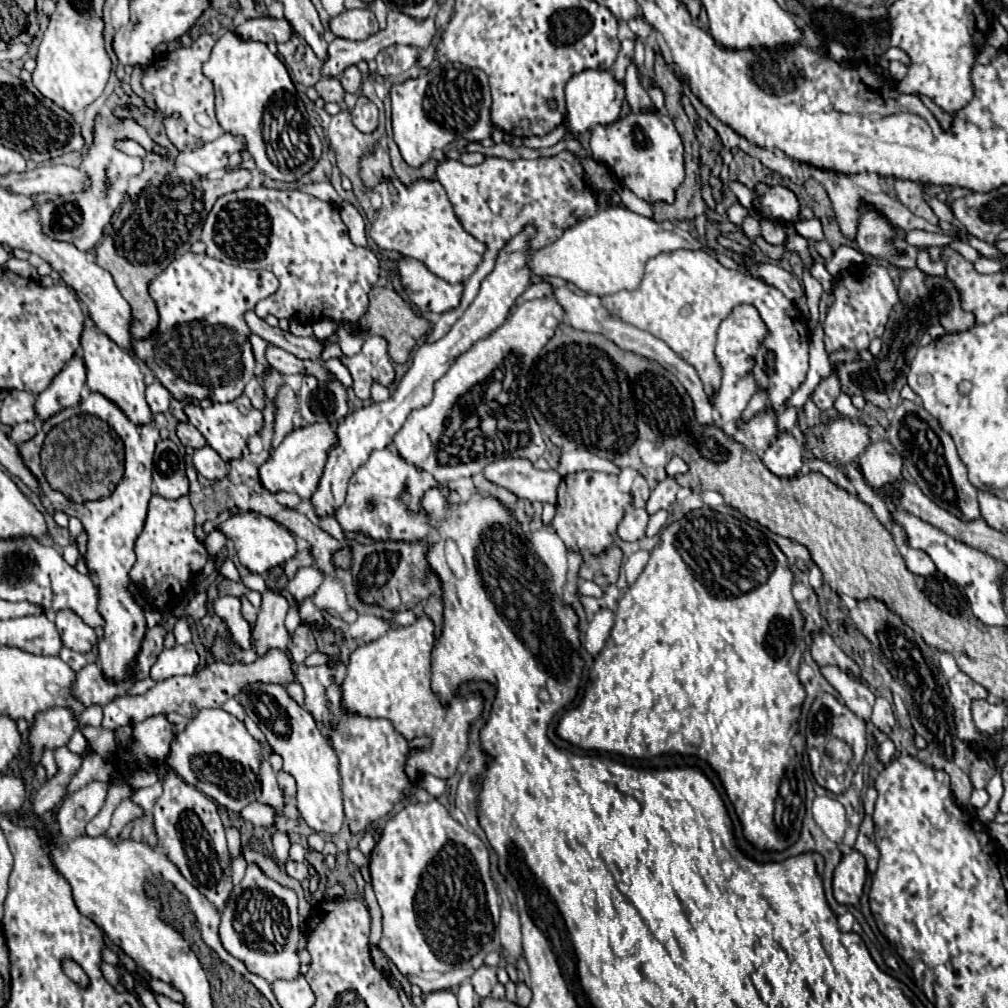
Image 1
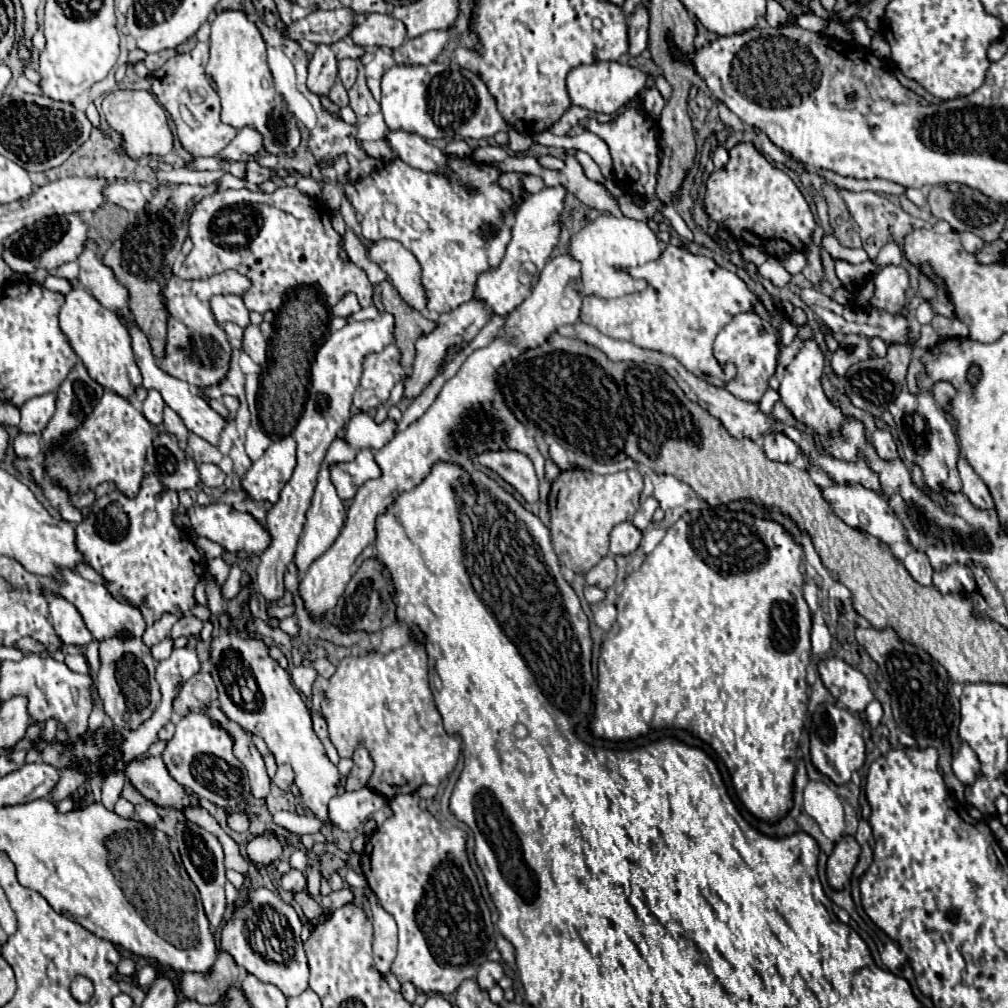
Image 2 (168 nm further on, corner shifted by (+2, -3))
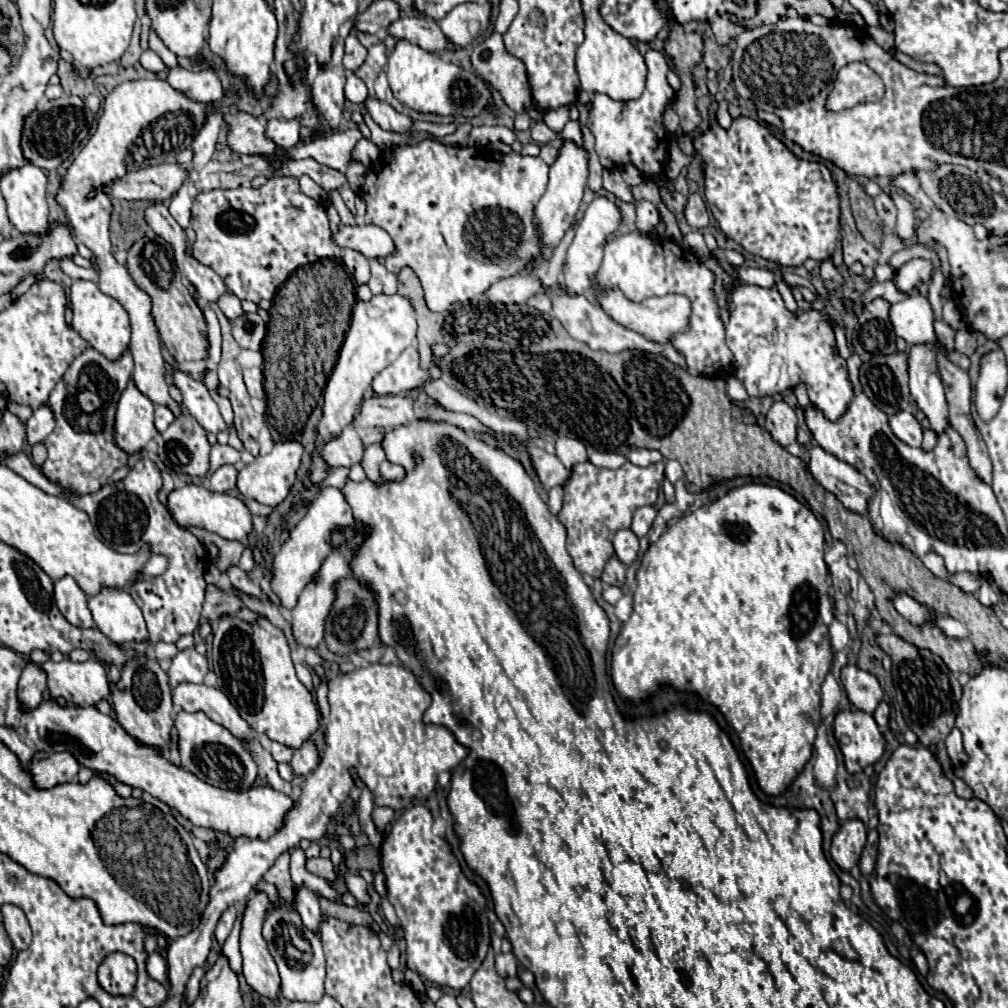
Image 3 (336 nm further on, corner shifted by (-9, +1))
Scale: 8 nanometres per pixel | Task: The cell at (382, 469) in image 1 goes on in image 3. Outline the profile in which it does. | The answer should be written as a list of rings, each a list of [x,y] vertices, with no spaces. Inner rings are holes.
[[[346,426],[338,438],[322,446],[322,456],[332,468],[340,468],[340,466],[350,468],[362,462],[364,450],[366,444],[362,442],[360,434],[352,426]]]

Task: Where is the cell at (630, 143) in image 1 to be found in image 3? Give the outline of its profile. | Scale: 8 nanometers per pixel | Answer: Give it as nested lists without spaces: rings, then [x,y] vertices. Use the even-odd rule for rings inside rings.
[[[648,50],[644,60],[648,64],[648,80],[644,94],[638,100],[630,100],[630,102],[616,102],[604,94],[596,94],[590,106],[588,128],[596,138],[596,152],[604,168],[612,170],[616,166],[630,162],[644,176],[660,178],[664,174],[666,150],[668,150],[668,134],[662,124],[662,112],[666,102],[672,100],[674,90],[666,80],[666,72],[670,68],[664,54],[656,50]]]

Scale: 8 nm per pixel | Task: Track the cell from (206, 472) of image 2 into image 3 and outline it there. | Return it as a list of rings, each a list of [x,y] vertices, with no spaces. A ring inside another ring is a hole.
[[[222,466],[210,474],[210,490],[214,492],[230,492],[236,488],[238,472],[234,466]]]

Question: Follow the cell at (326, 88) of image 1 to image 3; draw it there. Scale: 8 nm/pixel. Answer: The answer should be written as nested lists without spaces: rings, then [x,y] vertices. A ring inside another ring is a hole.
[[[348,72],[346,76],[348,76],[348,80],[346,80],[346,88],[344,88],[346,98],[348,98],[350,102],[358,102],[358,104],[362,104],[362,102],[368,98],[366,84],[364,84],[354,72]]]

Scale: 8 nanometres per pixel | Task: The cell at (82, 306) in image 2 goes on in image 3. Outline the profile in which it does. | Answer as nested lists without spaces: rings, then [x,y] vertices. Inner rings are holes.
[[[76,280],[70,288],[70,302],[74,308],[74,318],[72,318],[72,328],[102,356],[108,360],[118,360],[126,354],[128,344],[130,344],[130,320],[126,310],[110,296],[102,294],[100,288],[94,282],[88,280]]]

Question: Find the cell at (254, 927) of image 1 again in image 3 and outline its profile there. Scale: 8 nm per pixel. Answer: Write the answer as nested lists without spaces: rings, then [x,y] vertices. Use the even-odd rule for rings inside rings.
[[[276,904],[264,918],[262,924],[262,936],[270,948],[270,954],[274,956],[274,962],[278,966],[280,978],[282,978],[282,996],[286,1000],[302,1000],[302,1002],[318,1002],[324,996],[324,952],[320,944],[320,936],[316,932],[310,932],[304,924],[298,912],[290,906]],[[298,938],[298,946],[292,942]]]

